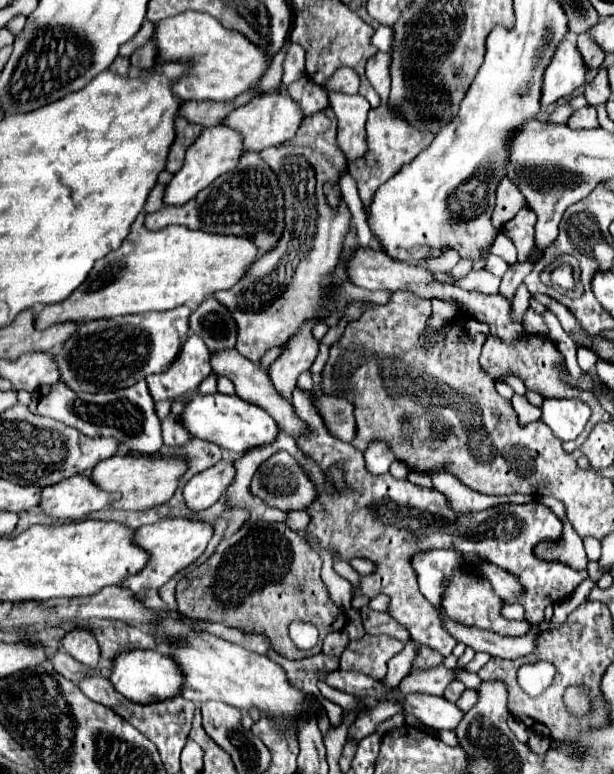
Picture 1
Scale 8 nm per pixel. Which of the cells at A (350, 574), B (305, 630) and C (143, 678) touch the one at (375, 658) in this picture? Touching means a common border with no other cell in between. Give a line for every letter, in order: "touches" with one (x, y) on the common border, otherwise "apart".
A: apart
B: apart
C: apart

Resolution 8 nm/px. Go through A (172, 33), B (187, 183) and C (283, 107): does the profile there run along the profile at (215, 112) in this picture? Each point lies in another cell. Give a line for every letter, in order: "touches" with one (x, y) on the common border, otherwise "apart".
A: touches (207, 100)
B: touches (213, 125)
C: touches (228, 113)

